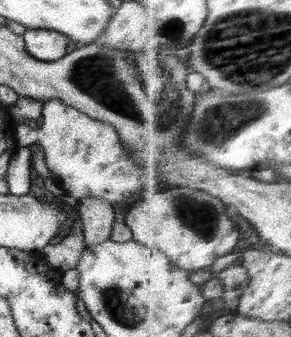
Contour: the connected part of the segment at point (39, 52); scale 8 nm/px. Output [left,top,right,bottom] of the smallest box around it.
[23,29,70,61]

